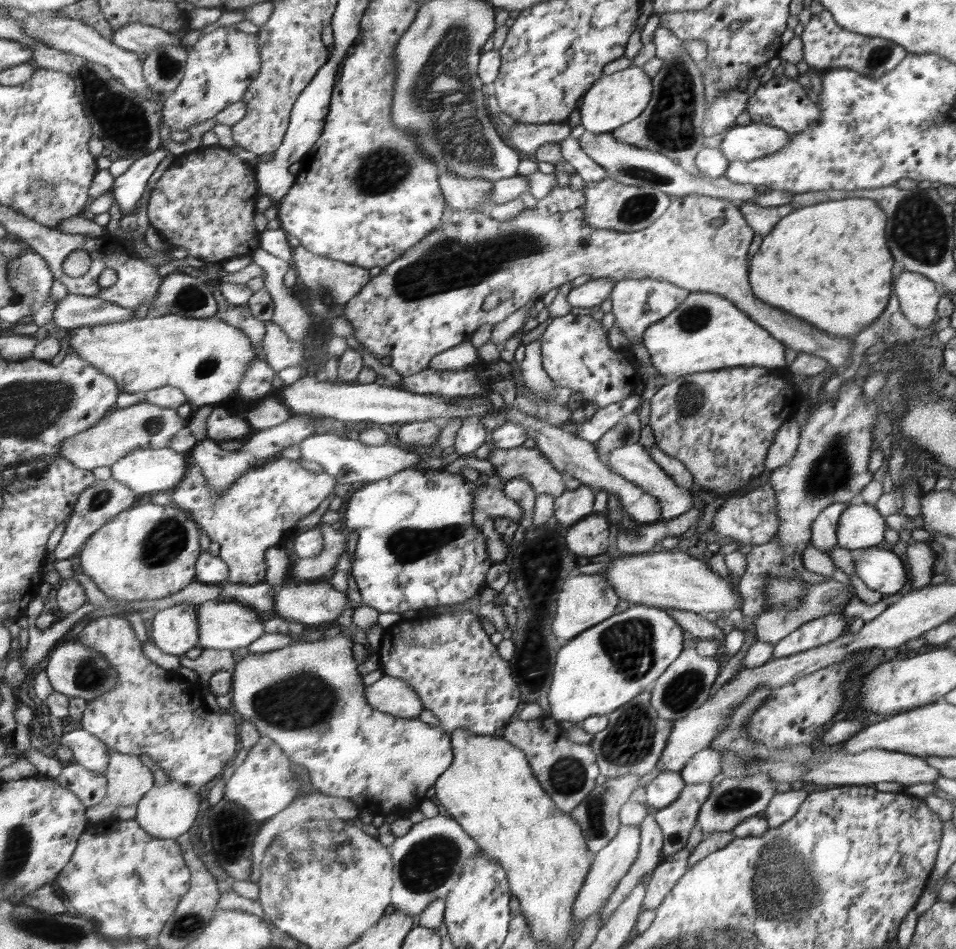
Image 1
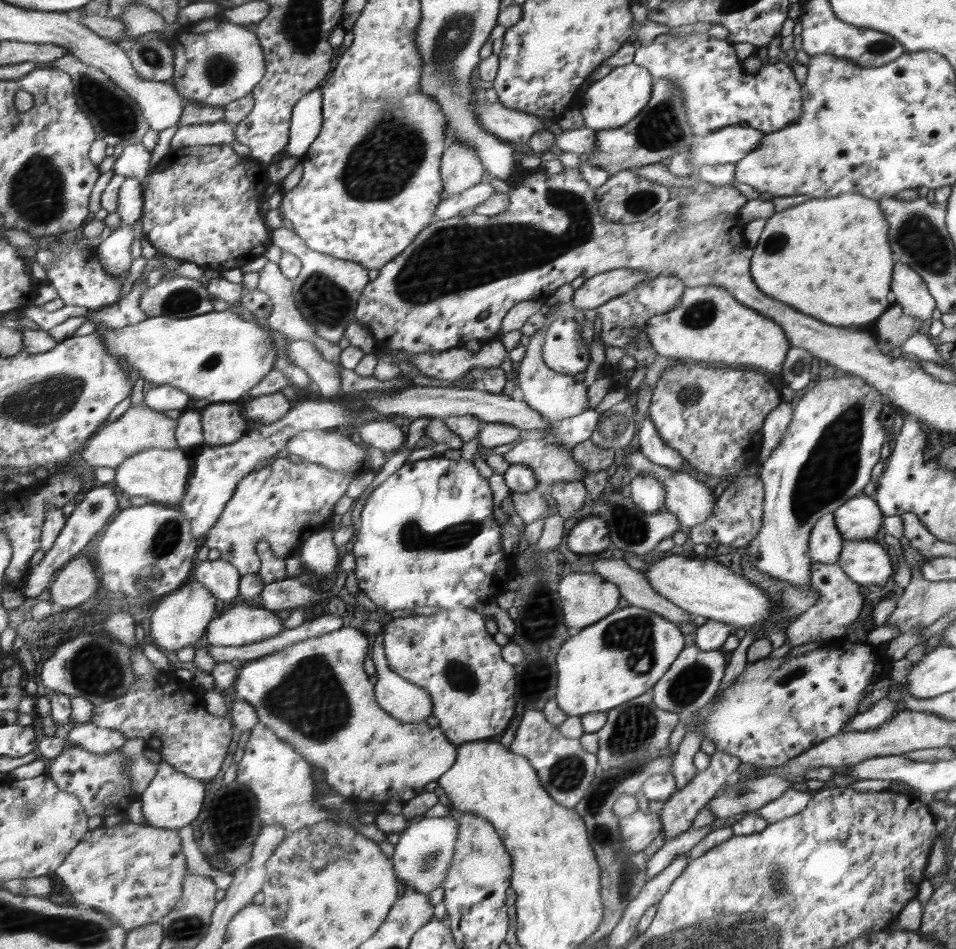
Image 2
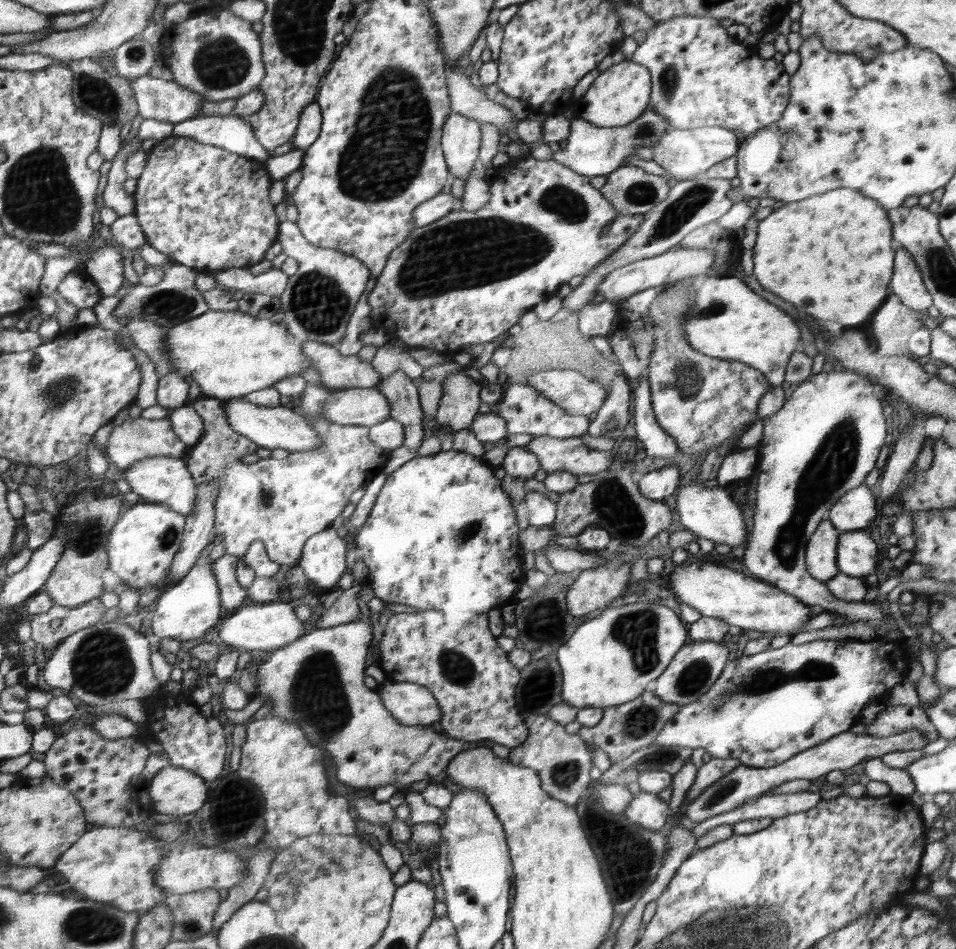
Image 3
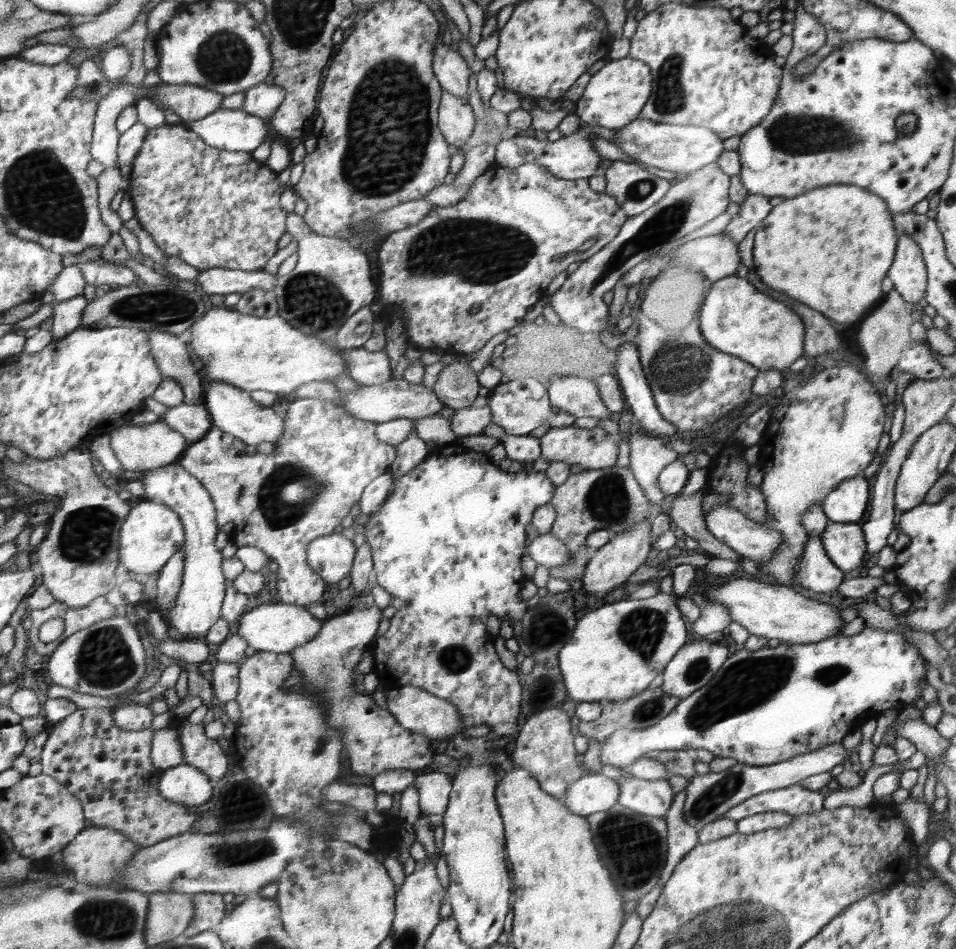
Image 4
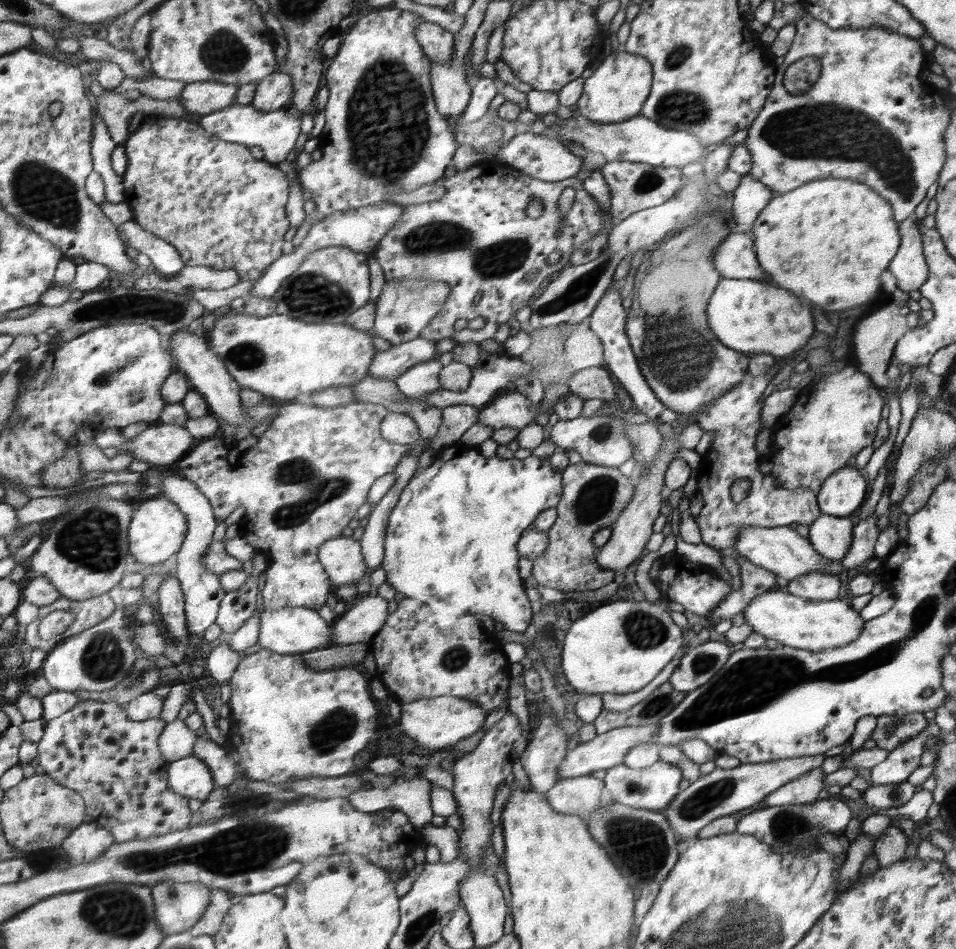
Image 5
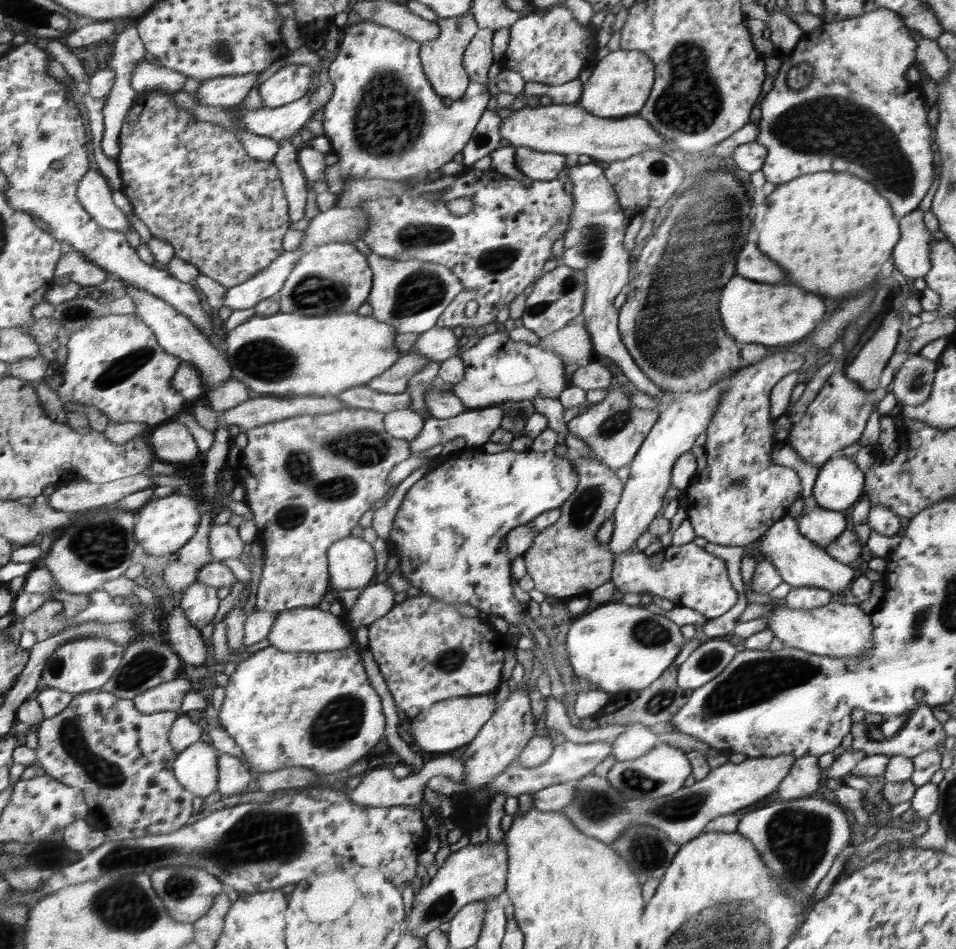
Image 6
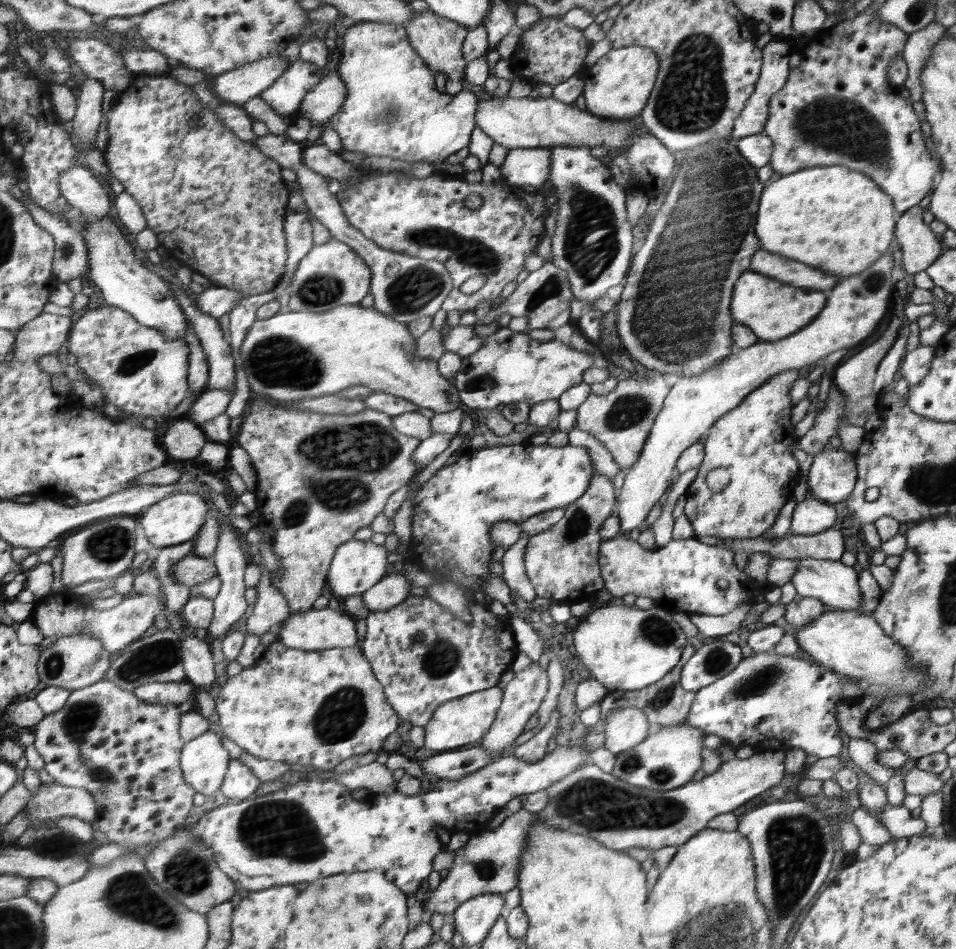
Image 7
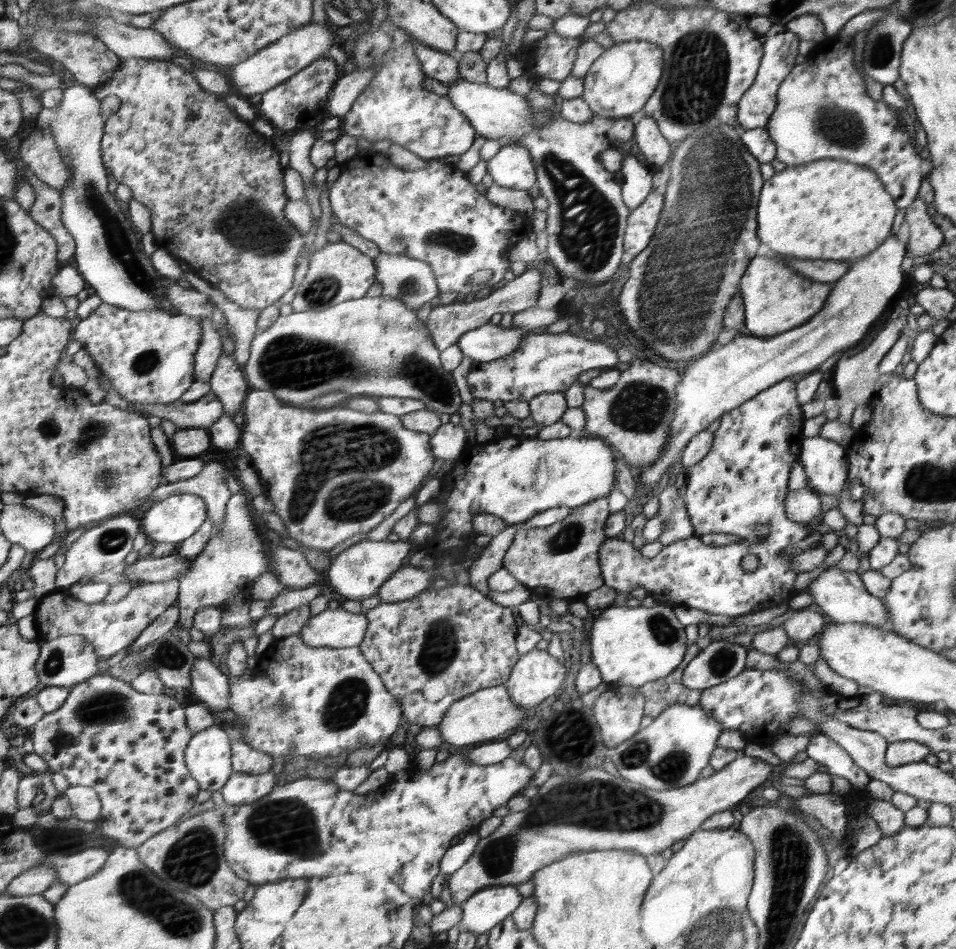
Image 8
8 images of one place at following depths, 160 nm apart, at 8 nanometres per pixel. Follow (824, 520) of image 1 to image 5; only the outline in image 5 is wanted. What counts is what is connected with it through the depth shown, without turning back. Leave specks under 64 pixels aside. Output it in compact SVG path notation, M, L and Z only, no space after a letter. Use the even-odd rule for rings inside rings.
M814 572L788 581L786 590L790 594L811 601L831 601L837 598L838 588L840 588L839 575Z

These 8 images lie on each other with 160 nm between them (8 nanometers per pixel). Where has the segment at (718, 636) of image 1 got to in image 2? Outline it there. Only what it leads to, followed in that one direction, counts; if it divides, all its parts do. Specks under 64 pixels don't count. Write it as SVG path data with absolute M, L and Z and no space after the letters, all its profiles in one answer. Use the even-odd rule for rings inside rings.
M608 554L600 558L594 558L594 568L590 568L595 573L615 583L622 592L624 600L629 605L636 605L655 611L662 615L664 619L672 622L690 622L690 613L667 598L660 596L648 582L645 573L629 567L624 559L613 559Z

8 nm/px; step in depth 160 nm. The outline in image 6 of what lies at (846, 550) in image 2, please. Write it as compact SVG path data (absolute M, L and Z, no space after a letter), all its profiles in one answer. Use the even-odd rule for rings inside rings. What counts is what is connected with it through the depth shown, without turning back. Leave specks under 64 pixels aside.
M819 505L798 518L799 530L821 548L829 546L845 532L846 518L841 511L828 510Z

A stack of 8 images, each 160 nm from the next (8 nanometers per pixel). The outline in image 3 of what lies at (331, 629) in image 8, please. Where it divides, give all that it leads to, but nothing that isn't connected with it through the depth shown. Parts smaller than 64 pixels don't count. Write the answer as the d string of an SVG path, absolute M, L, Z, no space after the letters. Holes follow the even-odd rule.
M278 601L243 605L240 609L229 612L228 616L218 622L218 638L229 648L236 647L241 651L278 650L298 641L304 636L302 620L294 615L291 603Z

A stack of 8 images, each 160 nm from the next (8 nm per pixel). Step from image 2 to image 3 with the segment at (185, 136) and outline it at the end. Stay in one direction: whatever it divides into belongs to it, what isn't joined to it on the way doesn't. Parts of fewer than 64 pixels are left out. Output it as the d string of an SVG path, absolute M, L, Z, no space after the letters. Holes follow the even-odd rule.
M229 114L228 116L192 116L187 121L173 126L173 136L186 136L200 144L211 144L225 148L231 153L261 160L269 153L256 139L247 119Z

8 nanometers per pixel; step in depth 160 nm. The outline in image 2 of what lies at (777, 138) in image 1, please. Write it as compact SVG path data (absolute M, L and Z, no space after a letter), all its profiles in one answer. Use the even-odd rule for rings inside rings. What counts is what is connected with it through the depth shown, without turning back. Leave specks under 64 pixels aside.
M733 125L714 131L708 134L708 137L698 137L697 142L688 148L691 153L689 164L693 166L696 172L702 165L719 165L724 163L736 163L742 158L750 154L755 148L758 148L762 143L764 133L746 126Z

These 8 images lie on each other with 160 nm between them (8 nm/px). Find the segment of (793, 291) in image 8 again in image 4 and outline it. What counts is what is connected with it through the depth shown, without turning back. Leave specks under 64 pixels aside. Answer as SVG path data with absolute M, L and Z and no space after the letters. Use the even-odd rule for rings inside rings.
M734 274L711 283L699 319L708 344L725 354L735 355L760 371L781 372L802 356L804 324L800 316L796 316L782 302L758 292L747 277Z

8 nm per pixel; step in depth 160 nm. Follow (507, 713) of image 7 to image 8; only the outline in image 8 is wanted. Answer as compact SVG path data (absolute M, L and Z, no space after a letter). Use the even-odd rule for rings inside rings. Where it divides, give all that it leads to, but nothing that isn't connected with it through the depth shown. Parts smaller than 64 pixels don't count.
M535 648L520 657L504 686L512 701L530 709L538 706L544 698L556 694L566 674L562 663L548 656L544 650Z

